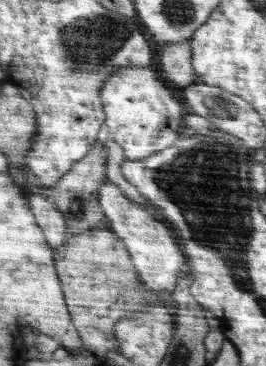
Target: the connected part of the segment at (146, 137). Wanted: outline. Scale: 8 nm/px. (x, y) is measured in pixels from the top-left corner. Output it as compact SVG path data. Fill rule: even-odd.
M125 66L106 79L100 98L103 100L107 127L113 139L124 149L126 159L137 161L167 150L178 139L185 115L179 99L167 89L152 66Z

